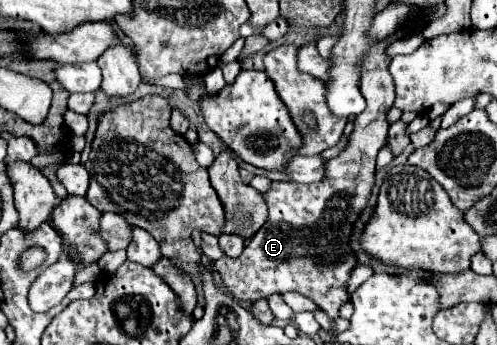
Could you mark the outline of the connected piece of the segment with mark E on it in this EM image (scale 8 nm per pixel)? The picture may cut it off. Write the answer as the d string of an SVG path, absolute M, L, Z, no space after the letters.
M389 41L381 45L381 49L373 49L373 57L365 61L365 69L361 71L361 93L367 101L367 107L363 113L355 117L353 133L349 135L347 147L333 159L325 161L325 177L317 183L303 185L297 181L275 181L271 183L271 189L265 193L265 201L269 207L267 223L251 237L247 247L239 257L223 257L215 263L215 271L223 277L227 289L231 295L239 301L253 303L257 299L265 299L269 293L287 293L297 291L305 297L309 297L319 309L323 309L331 319L339 317L339 309L343 303L349 301L347 283L351 277L351 271L357 265L357 257L351 249L351 233L353 223L359 219L361 211L369 205L373 181L375 181L375 157L379 149L385 145L389 123L385 121L387 111L393 107L393 79L389 73L389 59L385 57Z

